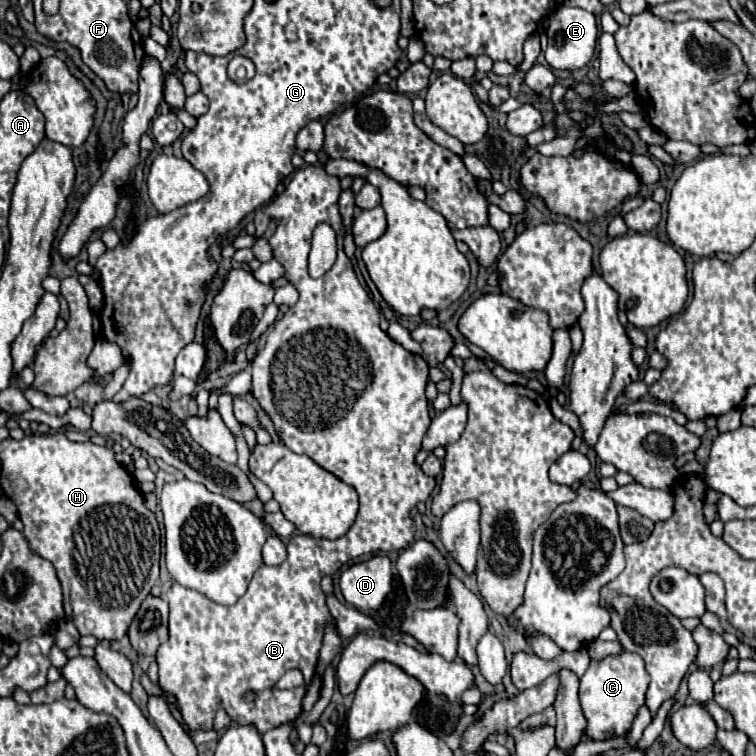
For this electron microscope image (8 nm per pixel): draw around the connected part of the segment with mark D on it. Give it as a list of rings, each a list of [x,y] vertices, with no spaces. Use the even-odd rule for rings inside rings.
[[[372,557],[370,561],[348,567],[340,577],[344,599],[360,611],[376,611],[392,589],[392,563],[388,557]]]

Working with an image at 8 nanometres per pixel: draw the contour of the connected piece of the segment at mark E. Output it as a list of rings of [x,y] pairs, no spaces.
[[[560,7],[550,15],[546,35],[548,35],[548,49],[544,55],[552,69],[568,69],[568,71],[582,69],[594,55],[594,47],[598,39],[596,17],[584,9]]]

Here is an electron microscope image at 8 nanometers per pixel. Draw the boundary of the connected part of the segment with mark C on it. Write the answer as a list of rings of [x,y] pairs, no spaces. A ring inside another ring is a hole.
[[[624,651],[622,655],[610,655],[600,661],[590,661],[590,667],[580,677],[578,699],[586,717],[584,735],[594,741],[626,737],[638,709],[644,705],[644,695],[648,689],[650,677],[646,675],[646,667],[640,655]]]

